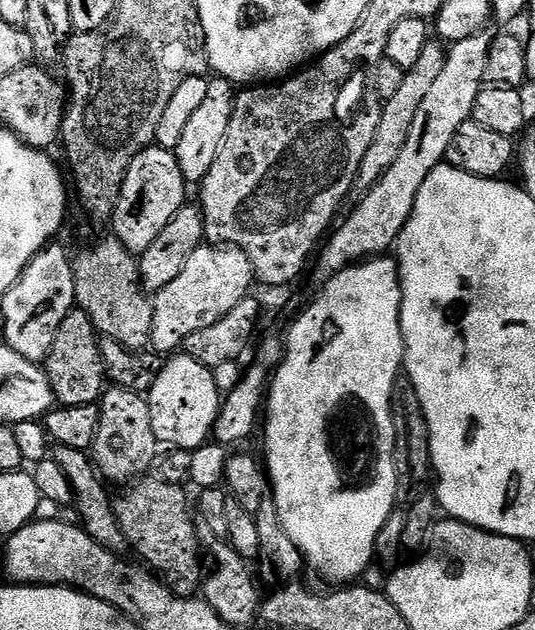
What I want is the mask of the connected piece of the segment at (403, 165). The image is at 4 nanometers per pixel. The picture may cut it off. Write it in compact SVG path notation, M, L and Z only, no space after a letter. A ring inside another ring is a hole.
M483 32L468 36L468 40L455 42L447 49L444 68L436 79L436 85L420 103L400 156L396 156L392 168L388 168L388 172L380 176L376 185L359 197L362 199L359 200L358 207L346 219L343 217L333 233L325 239L321 247L322 255L321 250L317 255L318 274L322 280L329 280L346 267L363 260L385 255L389 251L386 249L389 246L391 249L397 243L404 224L408 224L408 216L412 216L416 192L420 192L424 180L428 180L431 172L443 165L448 144L452 144L452 136L456 136L456 128L471 121L476 96L486 82L490 39L491 35Z

